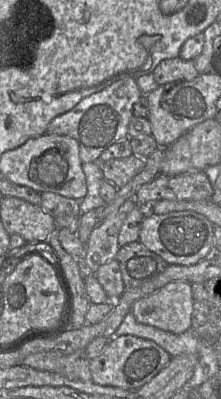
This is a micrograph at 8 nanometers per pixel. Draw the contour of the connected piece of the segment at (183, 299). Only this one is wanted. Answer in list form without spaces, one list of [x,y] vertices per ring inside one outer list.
[[[187,281],[170,282],[137,300],[131,311],[142,324],[182,334],[192,327],[192,284]]]

